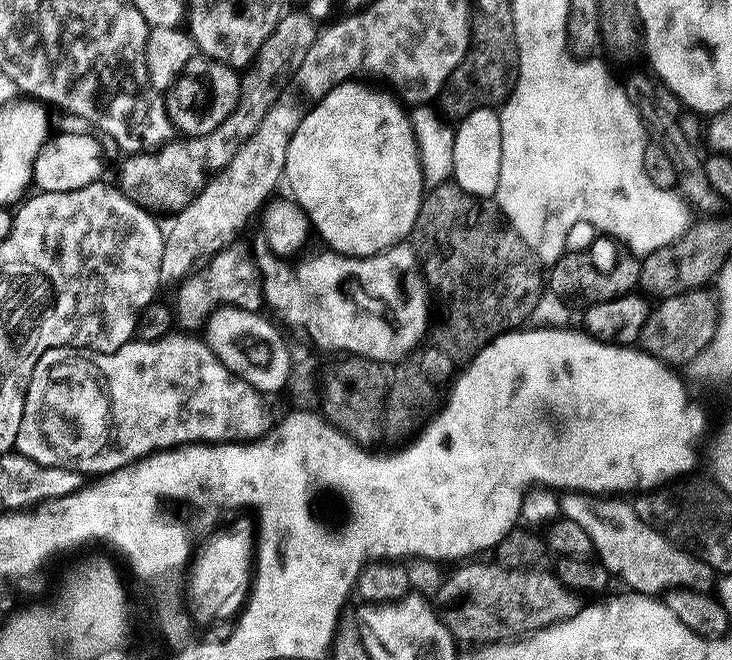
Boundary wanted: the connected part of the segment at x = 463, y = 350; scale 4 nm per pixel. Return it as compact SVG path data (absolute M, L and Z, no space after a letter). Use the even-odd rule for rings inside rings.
M454 182L440 184L425 195L410 240L429 289L435 299L437 296L444 303L444 321L436 332L436 344L452 360L467 362L491 344L495 336L519 329L523 325L520 323L533 315L535 304L545 291L540 261L510 227L495 199L470 194Z

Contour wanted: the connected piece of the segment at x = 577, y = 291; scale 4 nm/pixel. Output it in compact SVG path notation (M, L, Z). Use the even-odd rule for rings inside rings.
M596 238L585 252L565 251L564 255L551 265L551 291L556 292L561 299L567 302L577 300L580 306L610 302L619 296L635 293L638 288L640 268L618 268L622 262L624 245L611 238Z

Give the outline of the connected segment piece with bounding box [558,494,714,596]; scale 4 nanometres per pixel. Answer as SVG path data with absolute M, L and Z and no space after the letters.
M564 494L570 496L559 497L558 508L562 516L577 523L582 530L589 535L592 543L592 552L600 555L599 563L609 577L618 579L624 583L625 589L642 592L646 596L656 596L671 588L689 588L704 590L708 583L714 580L714 573L707 564L701 562L697 556L691 556L689 552L672 543L663 532L652 527L645 517L636 513L635 507L628 504L624 498L609 498L604 494Z

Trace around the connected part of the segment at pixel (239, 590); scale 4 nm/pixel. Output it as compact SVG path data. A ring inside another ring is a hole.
M240 518L233 519L231 524L238 532L232 534L232 531L224 526L213 532L211 536L205 536L199 547L195 549L190 567L187 569L186 608L197 625L216 624L219 620L231 621L243 609L252 587L254 524L251 519Z

